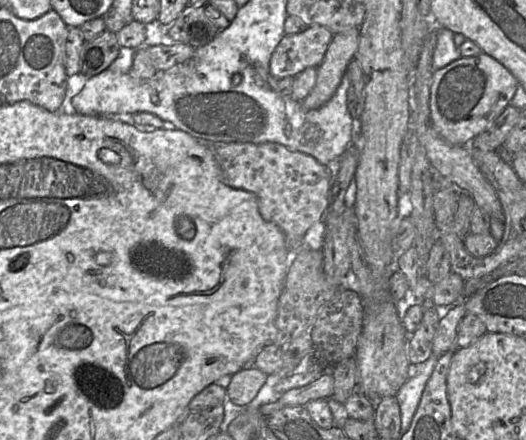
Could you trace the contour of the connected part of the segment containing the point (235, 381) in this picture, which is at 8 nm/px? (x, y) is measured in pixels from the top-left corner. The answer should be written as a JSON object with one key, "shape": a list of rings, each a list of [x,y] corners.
{"shape":[[[242,368],[233,374],[226,389],[229,400],[235,405],[248,405],[264,386],[268,375],[257,368]]]}

